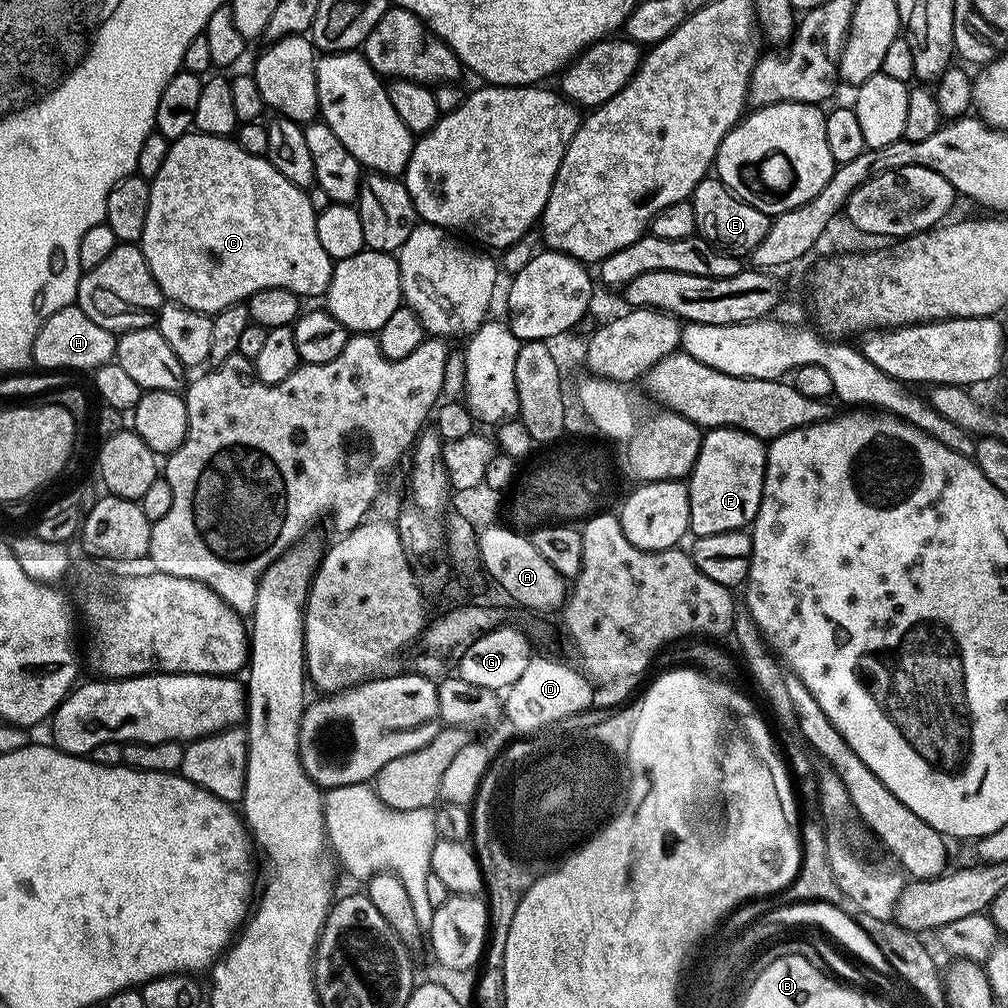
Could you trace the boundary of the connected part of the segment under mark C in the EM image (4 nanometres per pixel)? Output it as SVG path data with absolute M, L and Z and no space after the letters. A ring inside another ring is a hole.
M191 131L185 134L182 138L171 141L168 145L168 153L166 159L163 160L162 166L158 170L158 174L154 174L154 178L150 182L150 206L146 210L146 226L142 226L142 238L138 242L138 246L142 250L142 254L146 258L146 262L150 266L150 274L154 278L154 282L158 282L160 293L165 296L171 303L181 304L190 310L198 310L199 312L207 312L215 314L226 310L226 306L238 304L247 301L249 296L252 296L258 290L270 290L271 288L281 288L282 290L290 290L295 296L307 298L307 296L323 297L332 280L332 270L334 262L326 254L326 250L322 250L322 242L318 242L318 230L316 229L316 213L310 206L310 198L307 191L298 186L294 186L294 182L290 182L290 178L282 178L282 174L278 174L278 170L274 170L274 166L268 161L267 156L255 156L254 154L246 154L246 150L242 150L242 146L236 143L235 139L227 136L211 136L205 132Z

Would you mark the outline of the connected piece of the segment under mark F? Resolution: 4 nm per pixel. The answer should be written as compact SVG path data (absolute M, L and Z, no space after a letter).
M710 428L700 437L698 458L691 472L686 477L688 497L690 498L690 522L688 523L693 537L723 532L739 532L747 529L758 514L762 502L762 486L766 474L768 449L765 441L754 434L746 434L737 428Z

